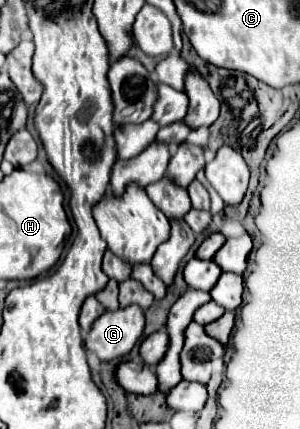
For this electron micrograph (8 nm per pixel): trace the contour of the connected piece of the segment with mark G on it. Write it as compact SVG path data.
M139 305L99 315L87 335L85 345L97 353L101 361L111 361L133 349L145 327L145 315Z

